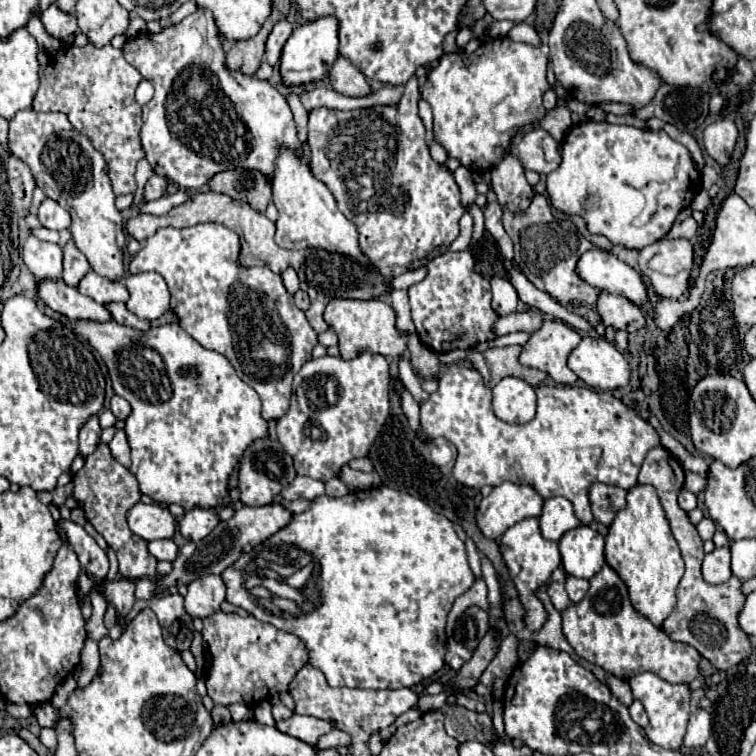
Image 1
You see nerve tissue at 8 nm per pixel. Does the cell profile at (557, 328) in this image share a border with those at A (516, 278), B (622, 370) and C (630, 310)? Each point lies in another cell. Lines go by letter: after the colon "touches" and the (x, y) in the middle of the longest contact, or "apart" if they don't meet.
A: touches (565, 322)
B: touches (567, 358)
C: apart

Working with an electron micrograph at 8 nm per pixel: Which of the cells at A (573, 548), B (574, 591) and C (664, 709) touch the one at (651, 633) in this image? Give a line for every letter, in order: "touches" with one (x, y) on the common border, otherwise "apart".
A: touches (598, 571)
B: touches (584, 595)
C: touches (659, 677)

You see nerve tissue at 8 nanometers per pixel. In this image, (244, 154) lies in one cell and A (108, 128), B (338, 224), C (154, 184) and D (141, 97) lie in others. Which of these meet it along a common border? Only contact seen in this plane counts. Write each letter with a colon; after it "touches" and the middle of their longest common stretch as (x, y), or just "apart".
A: touches (139, 133)
B: touches (278, 155)
C: touches (162, 176)
D: touches (154, 91)

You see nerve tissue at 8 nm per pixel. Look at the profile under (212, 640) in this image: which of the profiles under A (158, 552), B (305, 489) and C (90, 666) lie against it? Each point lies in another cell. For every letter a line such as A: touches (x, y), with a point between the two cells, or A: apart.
A: apart
B: apart
C: apart

